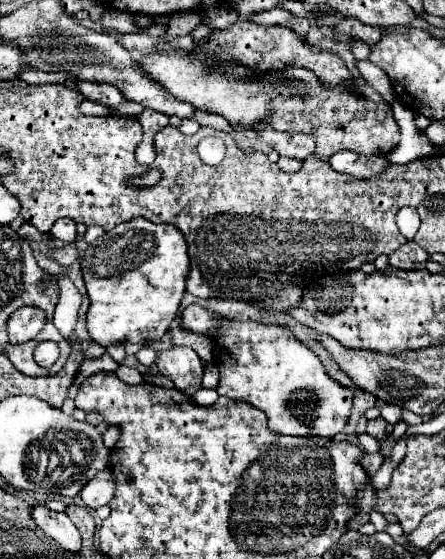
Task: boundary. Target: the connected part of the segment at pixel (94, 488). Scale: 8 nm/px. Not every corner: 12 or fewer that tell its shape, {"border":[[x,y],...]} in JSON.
{"border":[[103,469],[79,493],[91,509],[115,497],[111,469]]}

